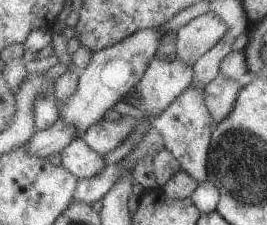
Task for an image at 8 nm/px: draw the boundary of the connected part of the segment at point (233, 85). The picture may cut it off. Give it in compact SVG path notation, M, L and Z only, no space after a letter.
M219 72L204 86L204 101L214 124L231 112L241 88L243 87L237 80L227 78Z

